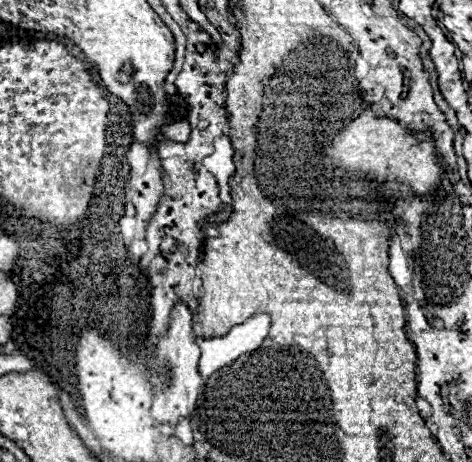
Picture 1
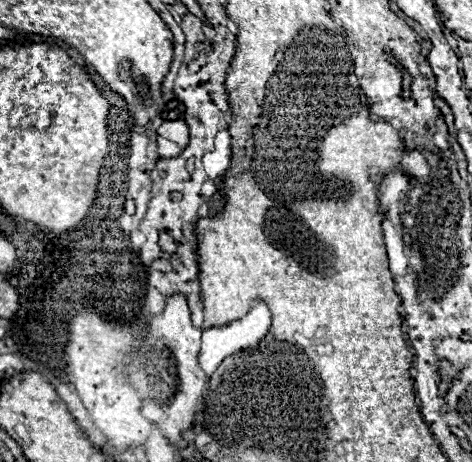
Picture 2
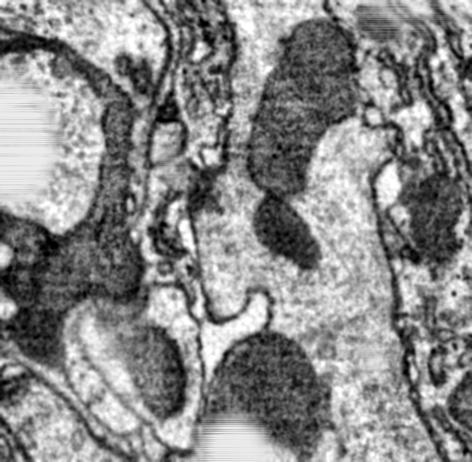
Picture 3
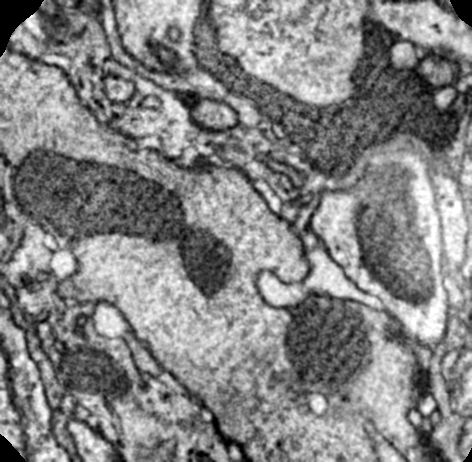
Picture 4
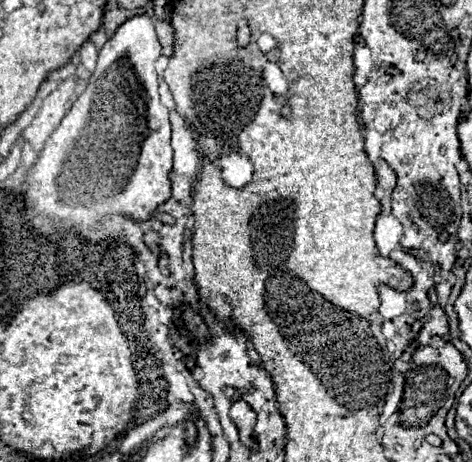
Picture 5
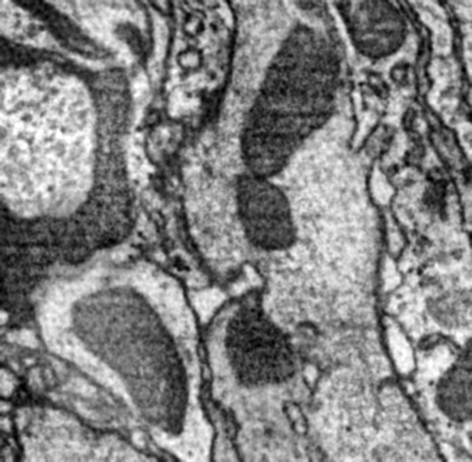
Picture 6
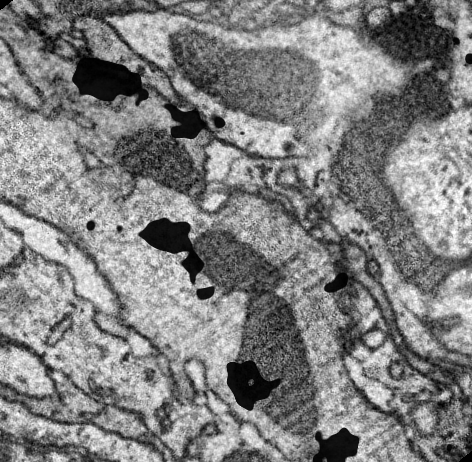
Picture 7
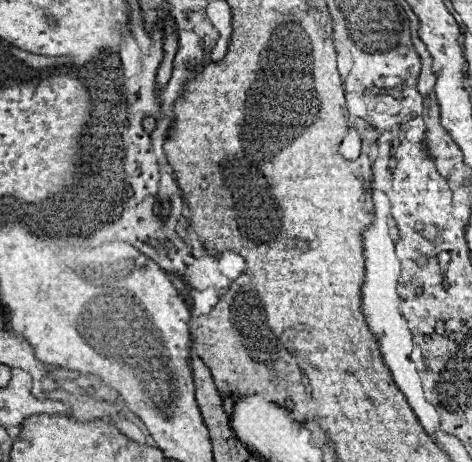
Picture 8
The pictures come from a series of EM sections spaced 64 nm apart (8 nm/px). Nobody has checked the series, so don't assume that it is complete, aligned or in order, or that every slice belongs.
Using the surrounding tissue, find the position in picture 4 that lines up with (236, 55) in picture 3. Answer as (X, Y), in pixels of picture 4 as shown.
(98, 121)

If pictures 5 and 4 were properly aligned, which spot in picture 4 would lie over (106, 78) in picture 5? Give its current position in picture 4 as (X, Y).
(429, 280)

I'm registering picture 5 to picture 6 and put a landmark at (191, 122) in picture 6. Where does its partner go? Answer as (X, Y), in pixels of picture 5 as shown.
(221, 348)

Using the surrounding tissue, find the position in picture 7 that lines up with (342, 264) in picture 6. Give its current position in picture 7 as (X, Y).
(131, 268)

